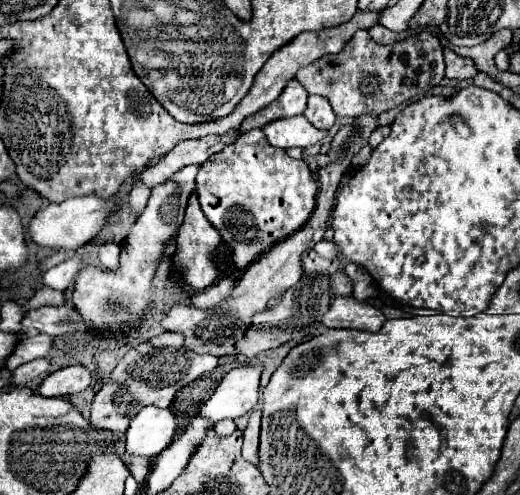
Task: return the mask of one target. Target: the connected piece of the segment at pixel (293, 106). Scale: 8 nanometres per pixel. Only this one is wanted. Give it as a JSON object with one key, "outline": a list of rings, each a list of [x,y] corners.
{"outline":[[[292,79],[284,87],[282,95],[274,103],[260,109],[256,115],[250,115],[248,119],[244,119],[240,131],[246,133],[246,131],[250,131],[254,127],[264,127],[264,125],[268,125],[268,123],[272,123],[276,119],[302,115],[304,109],[306,109],[306,99],[308,99],[308,93],[304,91],[304,87],[296,79]]]}

